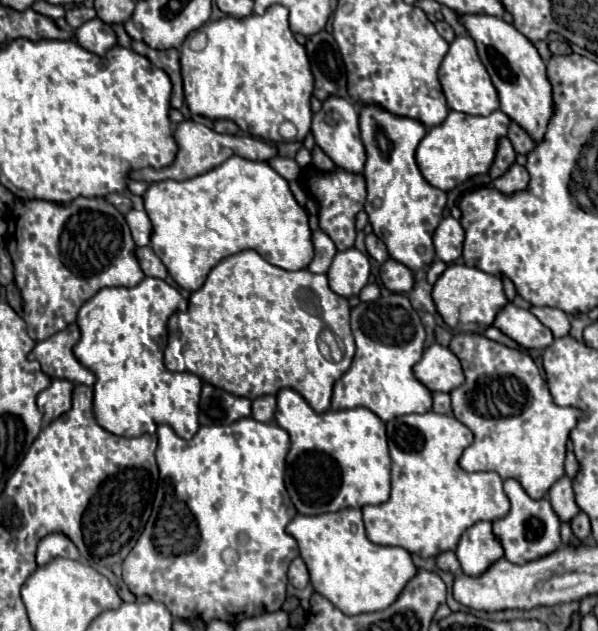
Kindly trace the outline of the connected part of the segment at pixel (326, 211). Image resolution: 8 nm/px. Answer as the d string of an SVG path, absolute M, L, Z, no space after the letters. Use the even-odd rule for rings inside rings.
M308 167L308 169L302 169L300 183L308 191L308 195L318 203L320 229L334 241L338 251L350 249L354 245L354 239L356 239L356 231L354 231L356 213L362 211L364 201L366 201L366 179L364 179L364 175L362 173L350 173L350 171L344 171L340 167L336 167L334 171L318 171L316 167Z

